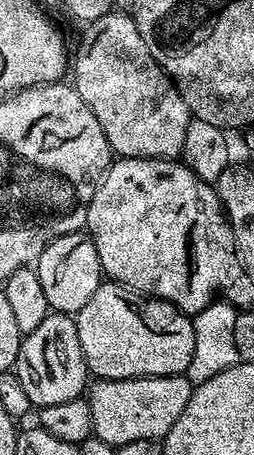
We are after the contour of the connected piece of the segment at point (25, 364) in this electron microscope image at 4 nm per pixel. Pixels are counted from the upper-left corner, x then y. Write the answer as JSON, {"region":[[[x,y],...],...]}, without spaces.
{"region":[[[49,311],[32,329],[23,333],[16,367],[18,382],[37,409],[58,406],[58,402],[79,400],[90,384],[88,364],[82,354],[82,342],[78,342],[76,321],[69,313]]]}

